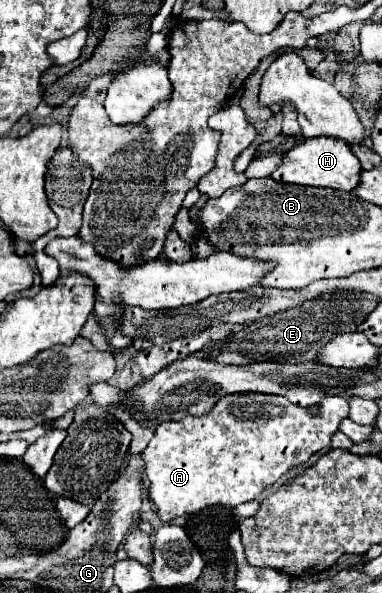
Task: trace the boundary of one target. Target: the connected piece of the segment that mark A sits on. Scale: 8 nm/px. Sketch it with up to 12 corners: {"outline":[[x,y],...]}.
{"outline":[[238,393],[158,425],[142,451],[162,523],[254,499],[326,451],[316,413]]}

